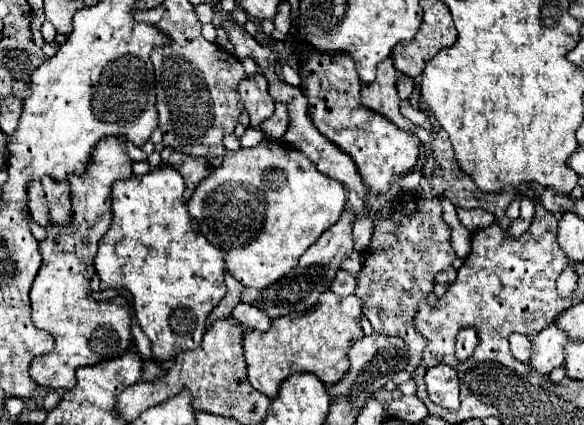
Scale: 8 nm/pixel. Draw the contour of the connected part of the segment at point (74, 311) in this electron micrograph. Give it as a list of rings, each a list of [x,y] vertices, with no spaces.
[[[109,136],[103,140],[103,150],[95,150],[91,164],[83,176],[69,176],[73,216],[65,226],[53,222],[47,224],[47,238],[41,242],[43,264],[35,276],[31,288],[33,324],[55,336],[55,350],[45,356],[37,356],[31,362],[31,376],[39,386],[65,388],[75,386],[75,368],[97,364],[119,356],[133,342],[131,336],[131,310],[123,296],[99,302],[91,298],[91,276],[95,274],[93,258],[95,244],[105,232],[105,224],[111,222],[111,186],[115,180],[131,178],[131,160],[119,138]]]

